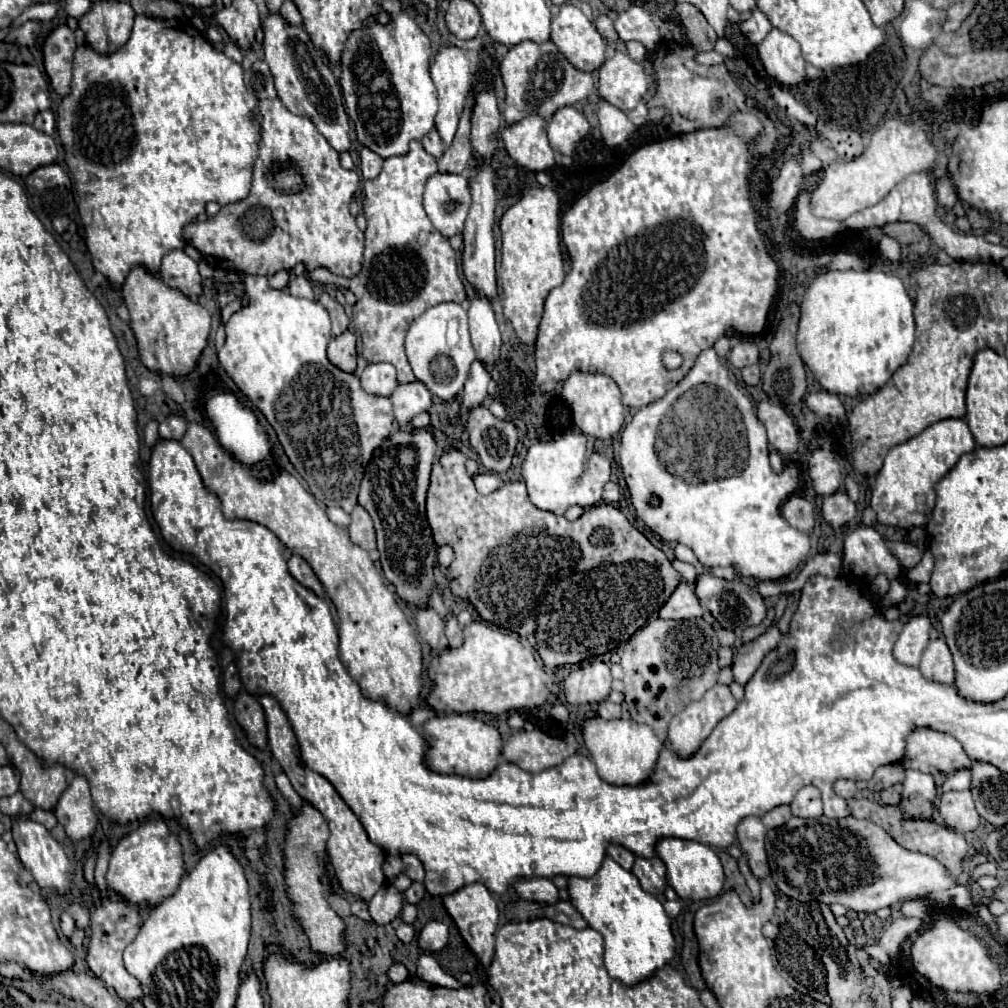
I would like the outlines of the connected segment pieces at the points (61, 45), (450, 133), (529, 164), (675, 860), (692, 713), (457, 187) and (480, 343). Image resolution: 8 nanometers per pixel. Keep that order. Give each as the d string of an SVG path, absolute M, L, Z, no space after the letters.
M67 24L53 28L43 42L43 60L45 72L51 80L51 86L57 94L67 96L71 88L71 70L75 54L75 34Z
M441 46L433 64L429 66L429 72L431 72L431 80L435 82L437 86L437 102L439 102L439 108L437 108L437 116L435 116L435 126L439 130L439 136L445 144L451 144L453 136L455 136L455 130L457 130L457 122L463 114L463 108L465 108L465 100L471 92L471 76L473 76L473 66L471 66L471 60L465 56L465 52L457 46Z
M531 114L501 132L509 156L519 166L533 172L543 172L555 164L555 152L549 146L545 128L547 122L541 116Z
M663 838L657 844L657 856L667 866L667 882L669 886L679 894L679 898L687 900L709 900L715 898L725 882L723 866L717 858L717 854L695 840L681 840L681 838Z
M715 684L711 690L707 690L707 694L697 700L691 702L683 708L683 712L679 712L671 724L669 724L669 736L667 736L667 744L671 750L675 750L679 756L691 756L693 752L697 752L697 748L701 746L701 742L711 734L711 730L717 726L719 720L723 720L725 716L729 716L737 706L737 700L733 698L729 686L723 684Z
M435 172L427 180L423 192L423 208L435 230L439 230L445 238L463 232L469 204L471 194L463 174Z
M475 296L469 308L469 332L471 342L477 352L477 358L483 360L489 368L493 368L495 360L499 360L501 334L495 322L495 312L487 296Z

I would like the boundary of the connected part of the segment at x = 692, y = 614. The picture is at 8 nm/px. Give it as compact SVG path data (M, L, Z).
M681 582L677 590L671 594L667 604L661 608L659 616L665 620L683 620L683 618L701 618L705 614L705 608L701 606L695 590Z

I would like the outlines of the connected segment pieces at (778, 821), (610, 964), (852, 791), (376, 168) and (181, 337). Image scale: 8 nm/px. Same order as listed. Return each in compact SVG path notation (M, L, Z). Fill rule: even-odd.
M777 806L777 808L773 808L771 812L767 812L767 814L763 816L763 824L765 824L765 828L779 828L779 826L783 826L789 818L791 818L789 806Z
M605 856L593 878L569 878L569 894L571 904L583 914L589 926L605 938L605 968L611 978L623 986L635 986L671 962L675 938L669 916L661 902L645 892L639 880L615 860Z
M837 780L835 782L835 794L849 800L849 798L853 798L857 794L857 786L855 786L853 780Z
M369 148L361 150L361 172L363 172L363 178L375 178L381 172L381 166L383 166L383 158L379 154L371 152Z
M143 266L129 270L121 294L131 314L129 324L137 338L141 362L157 374L185 376L191 372L197 366L199 354L207 346L211 314L195 298L189 298L181 290L167 286L159 274L151 274Z

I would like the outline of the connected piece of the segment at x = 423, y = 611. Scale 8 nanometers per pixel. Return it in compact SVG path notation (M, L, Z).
M419 608L415 612L417 616L417 630L419 636L435 650L445 650L447 648L447 638L445 638L445 628L439 618L439 614L433 608Z

